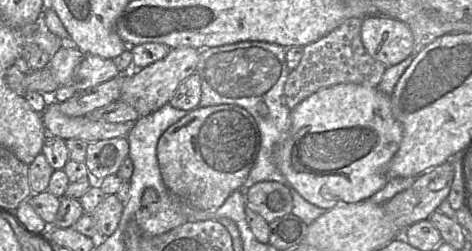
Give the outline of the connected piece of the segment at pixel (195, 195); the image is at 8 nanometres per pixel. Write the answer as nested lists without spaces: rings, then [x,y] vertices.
[[[236,104],[198,106],[171,125],[159,138],[157,159],[167,188],[191,208],[215,211],[242,185],[246,185],[261,146],[260,130],[254,117]]]

